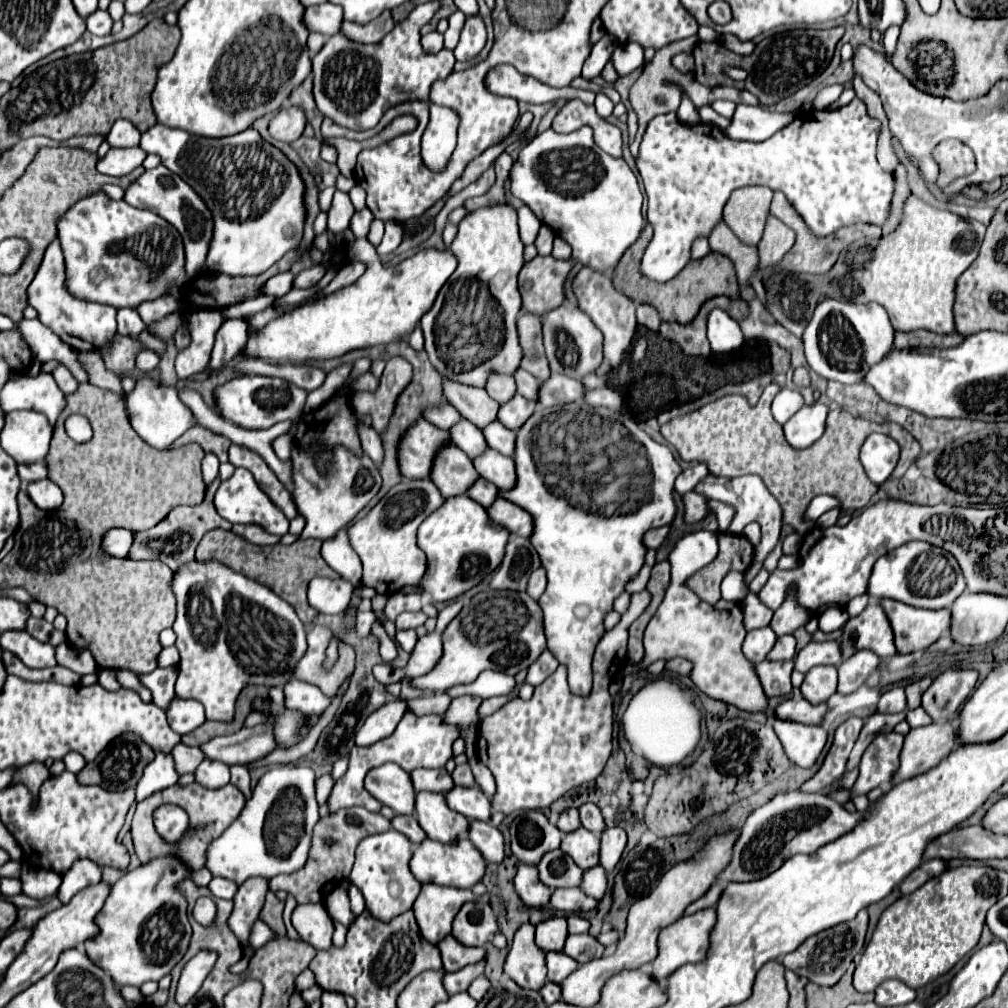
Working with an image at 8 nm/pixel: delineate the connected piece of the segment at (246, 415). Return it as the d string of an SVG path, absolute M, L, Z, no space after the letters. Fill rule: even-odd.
M244 375L238 377L224 387L216 389L216 405L220 415L244 429L268 429L276 421L286 421L288 417L300 415L300 399L306 399L306 391L296 387L294 383L286 383L276 377L260 377L260 375Z

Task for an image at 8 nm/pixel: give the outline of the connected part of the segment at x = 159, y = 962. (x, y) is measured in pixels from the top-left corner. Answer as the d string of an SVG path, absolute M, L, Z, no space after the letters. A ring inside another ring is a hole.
M162 857L128 871L112 887L96 917L100 933L84 941L84 951L120 987L140 987L146 981L160 981L184 957L192 927L186 915L186 899L176 891L176 883L188 875L190 871L178 859Z

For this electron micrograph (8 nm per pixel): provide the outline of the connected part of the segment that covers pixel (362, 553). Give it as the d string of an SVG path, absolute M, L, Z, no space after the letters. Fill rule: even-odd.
M402 481L386 493L386 497L360 521L348 529L350 545L364 565L364 585L374 587L378 593L396 593L404 585L418 583L426 573L426 555L416 545L416 531L420 523L442 507L446 499L440 489L430 481Z

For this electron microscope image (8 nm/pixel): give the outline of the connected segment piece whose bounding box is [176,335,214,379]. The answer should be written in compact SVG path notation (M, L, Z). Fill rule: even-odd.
M210 335L210 343L188 345L186 349L182 349L176 357L178 379L188 379L194 373L202 373L208 367L212 345L214 345L214 335Z

